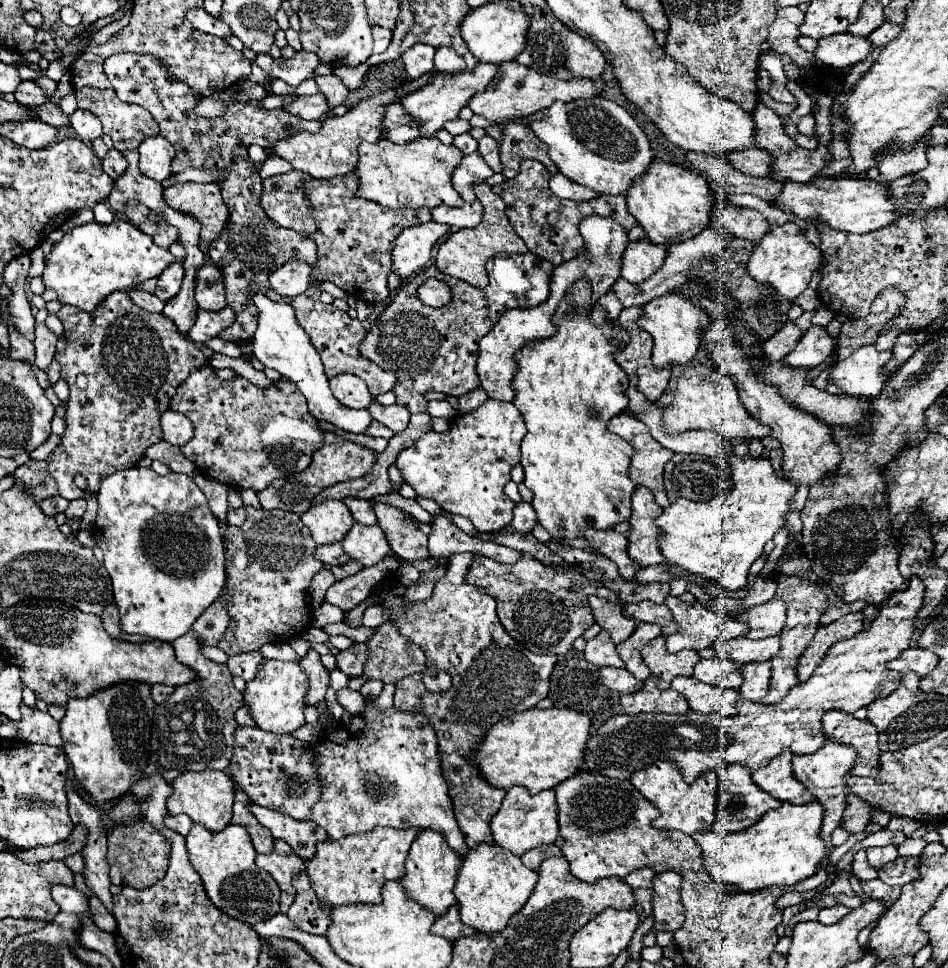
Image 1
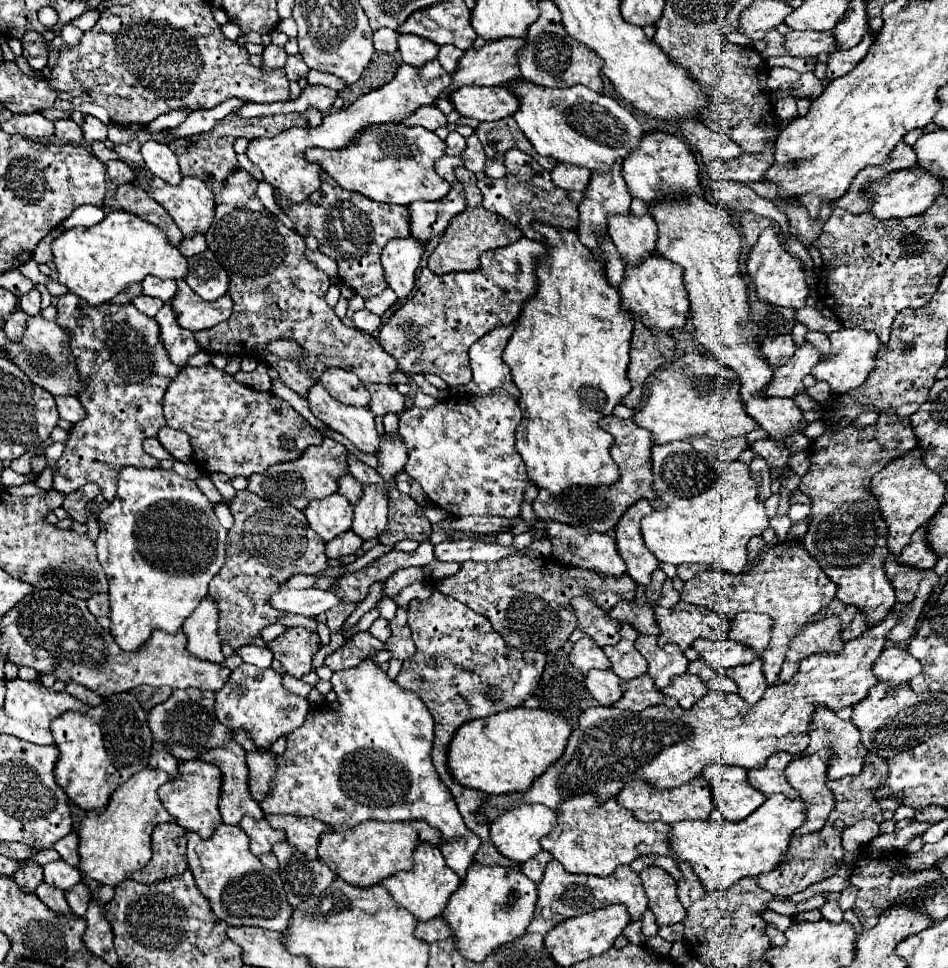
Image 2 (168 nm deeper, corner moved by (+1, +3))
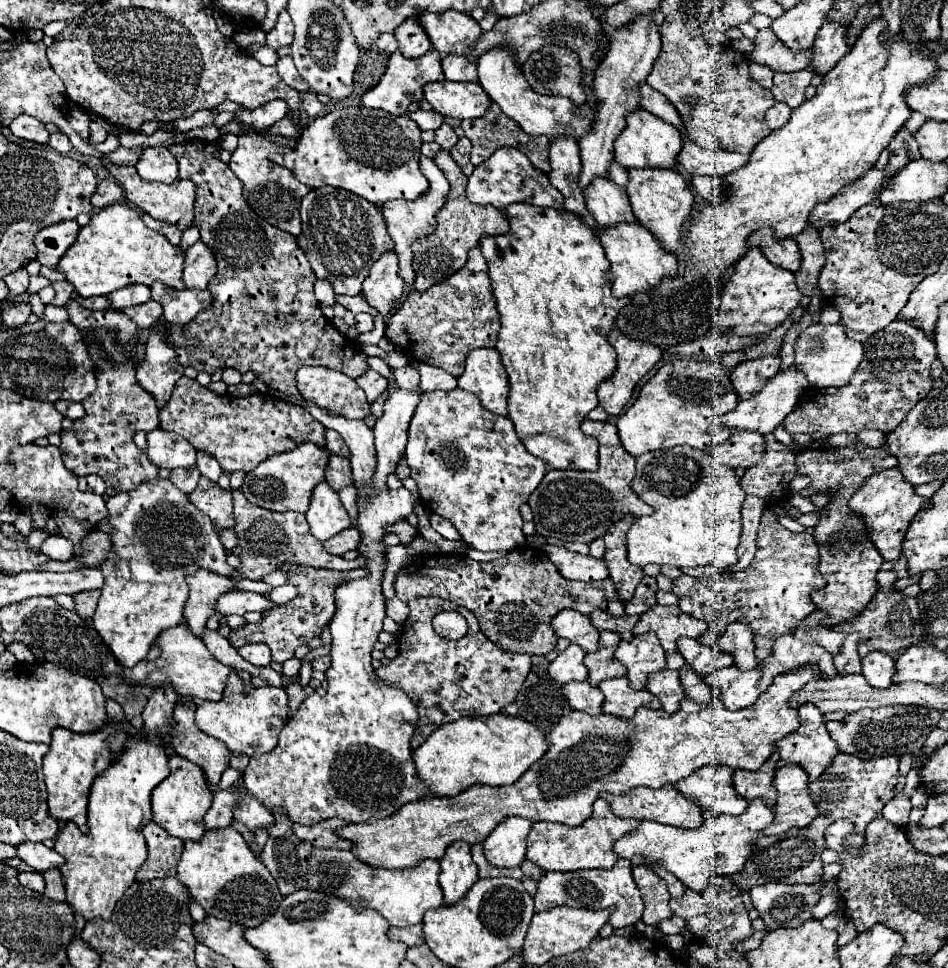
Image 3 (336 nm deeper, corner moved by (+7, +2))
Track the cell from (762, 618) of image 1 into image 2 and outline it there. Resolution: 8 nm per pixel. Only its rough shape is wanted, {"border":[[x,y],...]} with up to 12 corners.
{"border":[[741,612],[729,640],[761,656],[771,640],[767,614]]}

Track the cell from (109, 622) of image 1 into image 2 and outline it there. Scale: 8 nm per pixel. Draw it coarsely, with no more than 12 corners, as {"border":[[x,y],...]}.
{"border":[[107,594],[91,596],[87,608],[93,616],[109,614]]}

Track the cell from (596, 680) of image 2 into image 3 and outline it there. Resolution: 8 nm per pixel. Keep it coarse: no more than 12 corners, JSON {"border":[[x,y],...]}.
{"border":[[571,681],[565,697],[573,709],[599,715],[605,695],[589,681]]}

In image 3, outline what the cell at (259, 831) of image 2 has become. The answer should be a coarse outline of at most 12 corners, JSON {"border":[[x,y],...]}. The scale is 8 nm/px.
{"border":[[251,793],[233,811],[235,821],[249,831],[265,829],[275,823]]}

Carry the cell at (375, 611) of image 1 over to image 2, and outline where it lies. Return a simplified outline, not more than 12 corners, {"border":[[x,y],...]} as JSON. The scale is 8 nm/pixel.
{"border":[[393,598],[379,602],[379,612],[385,620],[391,620],[397,612]]}

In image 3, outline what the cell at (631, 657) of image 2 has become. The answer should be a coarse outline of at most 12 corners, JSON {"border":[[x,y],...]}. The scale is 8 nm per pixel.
{"border":[[601,631],[599,649],[585,657],[589,683],[625,677],[615,649],[621,637]]}

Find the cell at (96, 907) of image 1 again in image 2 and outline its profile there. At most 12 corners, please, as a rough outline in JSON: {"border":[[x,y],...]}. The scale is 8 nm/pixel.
{"border":[[83,882],[67,890],[65,896],[75,916],[85,916],[89,888]]}

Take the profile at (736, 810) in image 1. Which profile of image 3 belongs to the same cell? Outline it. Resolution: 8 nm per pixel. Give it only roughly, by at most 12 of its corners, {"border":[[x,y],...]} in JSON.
{"border":[[707,765],[675,787],[703,811],[741,815],[733,769]]}

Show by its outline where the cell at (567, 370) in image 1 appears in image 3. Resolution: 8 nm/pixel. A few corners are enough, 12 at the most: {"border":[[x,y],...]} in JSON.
{"border":[[511,205],[481,239],[509,417],[549,469],[581,431],[625,307],[577,215]]}

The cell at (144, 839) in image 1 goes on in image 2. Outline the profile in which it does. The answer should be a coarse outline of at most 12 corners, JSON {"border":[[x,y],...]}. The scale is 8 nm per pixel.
{"border":[[175,822],[153,830],[153,858],[133,872],[151,884],[187,870],[187,832]]}

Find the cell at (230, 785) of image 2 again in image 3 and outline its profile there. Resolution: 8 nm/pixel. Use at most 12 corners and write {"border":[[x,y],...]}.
{"border":[[175,705],[175,753],[217,787],[231,755],[197,729],[195,705]]}

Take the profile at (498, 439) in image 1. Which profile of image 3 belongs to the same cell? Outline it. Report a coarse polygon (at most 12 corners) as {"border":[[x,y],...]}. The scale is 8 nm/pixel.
{"border":[[423,393],[421,505],[481,551],[525,545],[547,465],[473,393]]}

